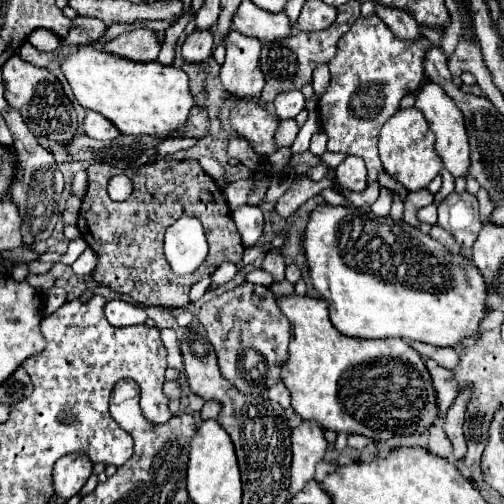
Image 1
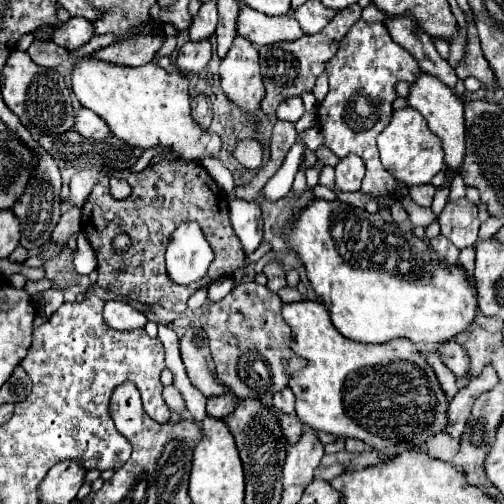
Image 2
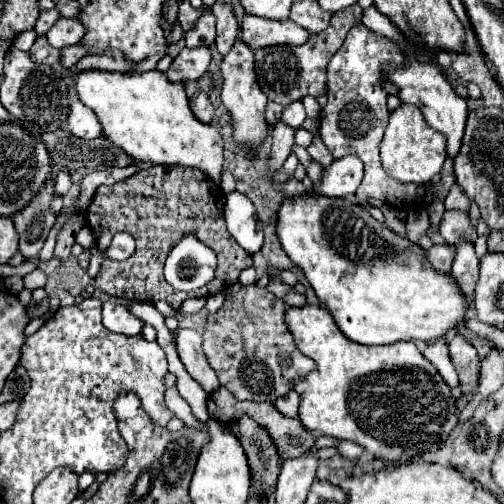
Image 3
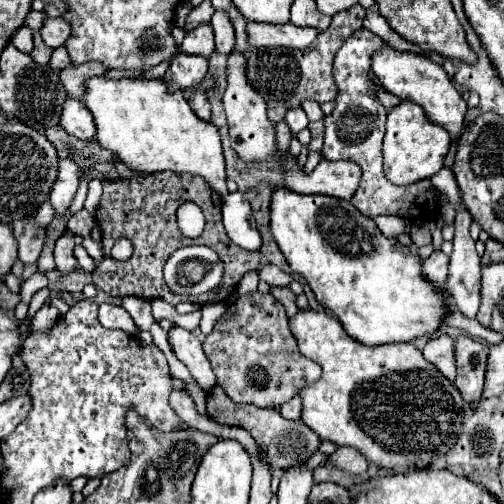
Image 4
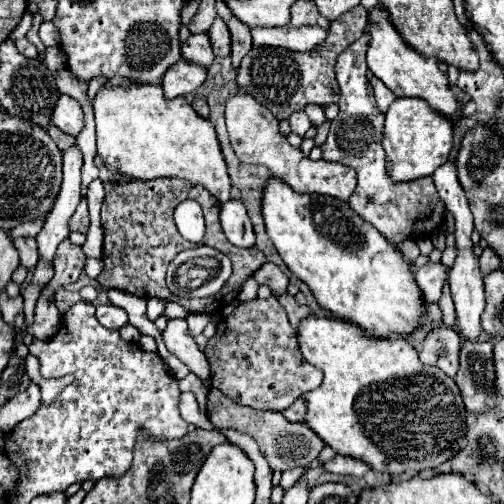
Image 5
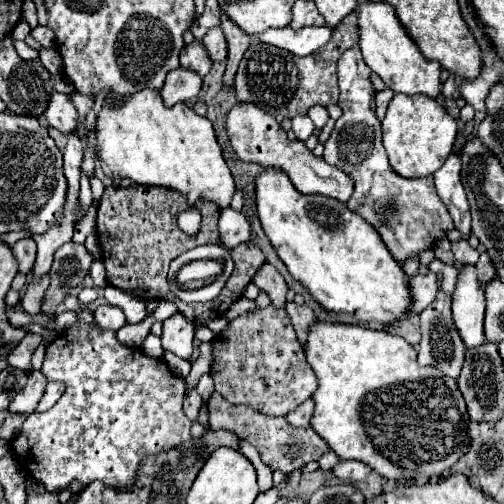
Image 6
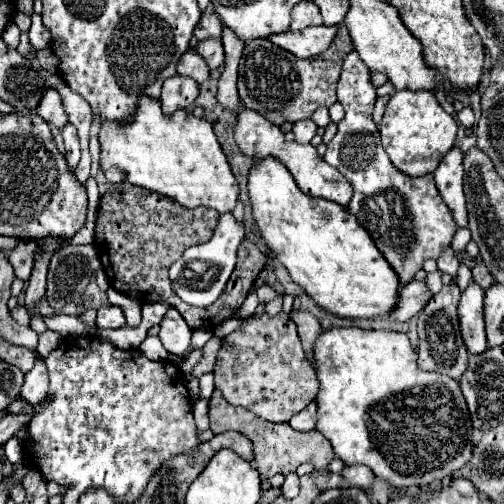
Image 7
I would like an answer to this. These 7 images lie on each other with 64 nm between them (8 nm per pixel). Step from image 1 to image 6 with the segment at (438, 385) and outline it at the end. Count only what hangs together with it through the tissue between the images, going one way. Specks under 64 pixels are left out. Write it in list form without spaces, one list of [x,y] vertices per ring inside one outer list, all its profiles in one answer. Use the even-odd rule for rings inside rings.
[[[440,288],[440,296],[436,296],[436,300],[432,304],[428,304],[428,308],[422,310],[420,332],[422,332],[422,338],[418,344],[418,364],[434,366],[434,368],[442,370],[446,376],[458,378],[462,364],[464,364],[466,348],[464,348],[464,342],[454,326],[454,320],[452,320],[452,294],[446,294]]]

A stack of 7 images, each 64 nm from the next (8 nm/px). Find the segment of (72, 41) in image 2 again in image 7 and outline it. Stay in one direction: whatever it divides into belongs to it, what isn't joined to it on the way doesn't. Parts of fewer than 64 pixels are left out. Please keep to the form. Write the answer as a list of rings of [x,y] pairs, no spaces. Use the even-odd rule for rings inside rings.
[[[32,14],[32,26],[30,26],[28,36],[30,36],[30,42],[32,42],[32,46],[36,50],[42,50],[42,48],[46,48],[50,44],[52,36],[50,36],[48,28],[44,28],[40,14]]]

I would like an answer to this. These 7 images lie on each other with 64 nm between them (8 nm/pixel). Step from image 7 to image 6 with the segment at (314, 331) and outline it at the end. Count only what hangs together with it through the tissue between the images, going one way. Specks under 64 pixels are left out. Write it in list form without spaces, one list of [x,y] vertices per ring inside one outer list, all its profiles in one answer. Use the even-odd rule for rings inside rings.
[[[294,302],[286,304],[286,312],[294,324],[294,330],[298,334],[298,340],[302,344],[302,348],[306,348],[306,340],[308,340],[308,332],[312,328],[312,324],[316,322],[316,316],[312,312],[312,308],[308,306],[296,306]]]

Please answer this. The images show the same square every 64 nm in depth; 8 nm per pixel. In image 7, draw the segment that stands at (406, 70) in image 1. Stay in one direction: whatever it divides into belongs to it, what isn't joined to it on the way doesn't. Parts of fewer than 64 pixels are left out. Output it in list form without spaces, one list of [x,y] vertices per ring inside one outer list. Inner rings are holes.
[[[356,50],[344,58],[342,74],[338,80],[338,102],[344,106],[346,116],[338,122],[338,132],[328,144],[324,160],[342,172],[352,184],[354,196],[348,204],[350,214],[354,214],[360,226],[366,228],[382,256],[386,256],[388,264],[398,274],[400,286],[404,286],[408,280],[414,280],[418,270],[422,270],[424,260],[438,260],[444,248],[450,248],[458,224],[448,204],[444,204],[440,198],[432,174],[412,178],[400,174],[388,160],[380,144],[380,132],[372,122],[376,88],[372,88],[370,72],[362,64]]]

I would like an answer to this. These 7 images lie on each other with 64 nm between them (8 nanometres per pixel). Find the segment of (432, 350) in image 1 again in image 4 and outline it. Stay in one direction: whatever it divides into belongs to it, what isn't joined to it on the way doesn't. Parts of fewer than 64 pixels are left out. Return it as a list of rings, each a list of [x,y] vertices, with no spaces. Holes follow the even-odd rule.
[[[456,336],[456,388],[460,390],[464,402],[468,406],[478,404],[484,390],[488,362],[488,344],[476,342],[468,336]]]

